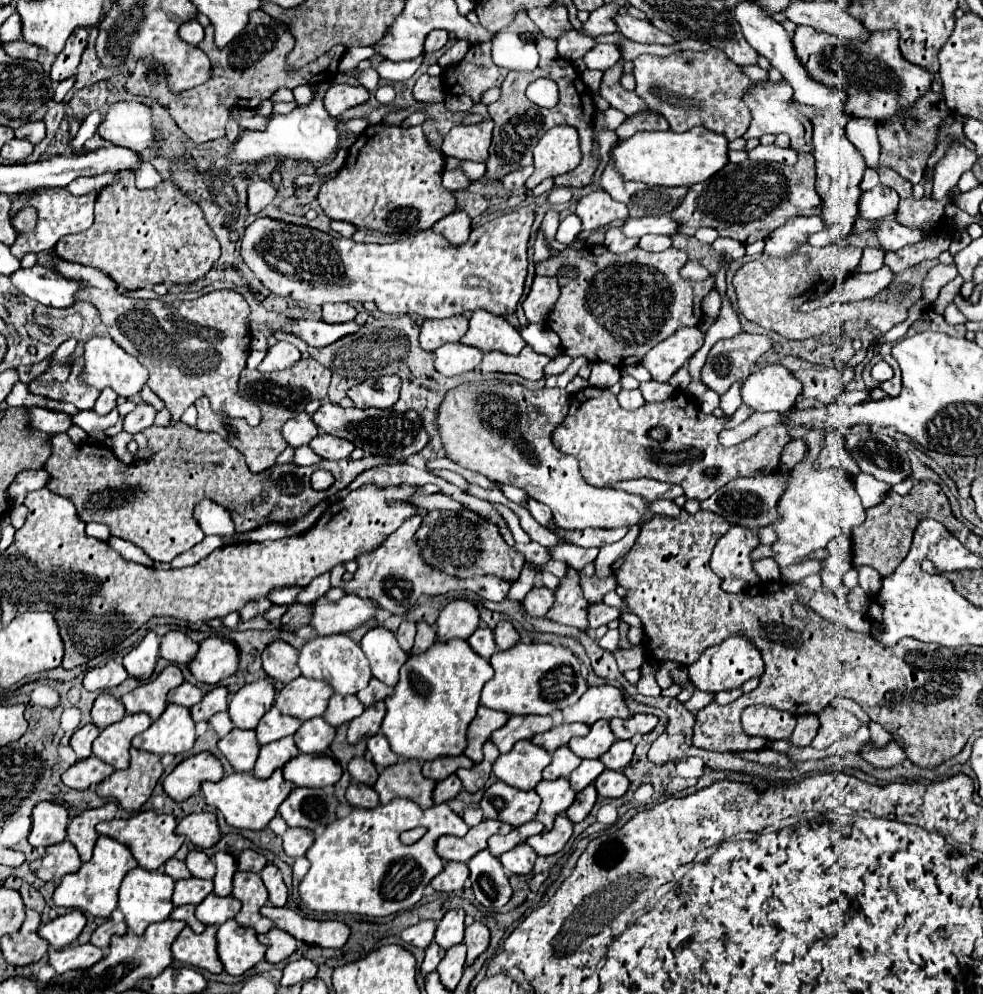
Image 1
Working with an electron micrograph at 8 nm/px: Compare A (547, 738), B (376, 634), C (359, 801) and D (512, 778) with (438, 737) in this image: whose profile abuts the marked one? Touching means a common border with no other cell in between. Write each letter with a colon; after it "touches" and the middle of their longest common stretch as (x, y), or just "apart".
A: apart
B: touches (400, 669)
C: apart
D: apart

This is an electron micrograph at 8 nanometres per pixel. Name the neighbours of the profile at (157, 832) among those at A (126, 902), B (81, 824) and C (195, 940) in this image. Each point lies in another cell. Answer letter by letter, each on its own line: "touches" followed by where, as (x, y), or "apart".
A: touches (149, 869)
B: touches (102, 821)
C: apart

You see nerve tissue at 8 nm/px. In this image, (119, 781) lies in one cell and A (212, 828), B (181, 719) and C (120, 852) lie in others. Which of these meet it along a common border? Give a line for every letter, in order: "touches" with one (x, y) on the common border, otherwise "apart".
A: apart
B: touches (146, 751)
C: apart

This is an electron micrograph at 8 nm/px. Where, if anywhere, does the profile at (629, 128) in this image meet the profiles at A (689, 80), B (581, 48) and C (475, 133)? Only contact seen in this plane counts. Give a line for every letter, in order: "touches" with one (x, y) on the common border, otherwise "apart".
A: touches (663, 117)
B: apart
C: apart

